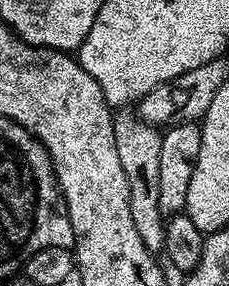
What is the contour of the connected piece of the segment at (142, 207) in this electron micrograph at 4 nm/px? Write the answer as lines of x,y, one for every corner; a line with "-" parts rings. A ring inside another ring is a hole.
118,114
113,120
115,129
115,149
119,149
119,162
123,165
123,173
127,173
127,189
131,201
131,221
135,221
135,230
143,237
143,245
154,253
164,252
165,249
165,220
166,216
159,205
159,149
161,148
162,132
144,123
136,114

